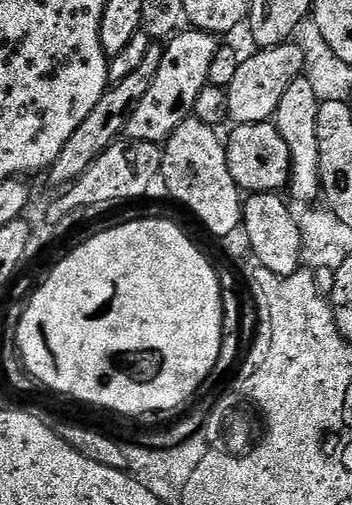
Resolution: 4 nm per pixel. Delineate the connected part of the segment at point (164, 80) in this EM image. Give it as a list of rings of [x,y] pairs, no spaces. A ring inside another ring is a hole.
[[[202,32],[183,33],[176,33],[166,43],[161,68],[157,76],[153,76],[149,92],[145,92],[141,104],[137,104],[137,112],[133,112],[129,120],[125,134],[132,142],[165,143],[183,121],[194,115],[197,96],[201,93],[201,88],[209,85],[207,73],[217,49],[216,35]]]

